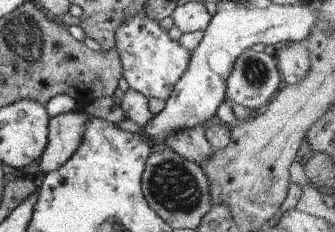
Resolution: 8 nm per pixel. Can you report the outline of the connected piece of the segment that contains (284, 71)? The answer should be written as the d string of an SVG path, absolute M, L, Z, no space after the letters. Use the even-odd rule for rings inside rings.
M297 41L285 48L278 46L275 55L283 84L297 84L308 74L311 59L306 42Z

